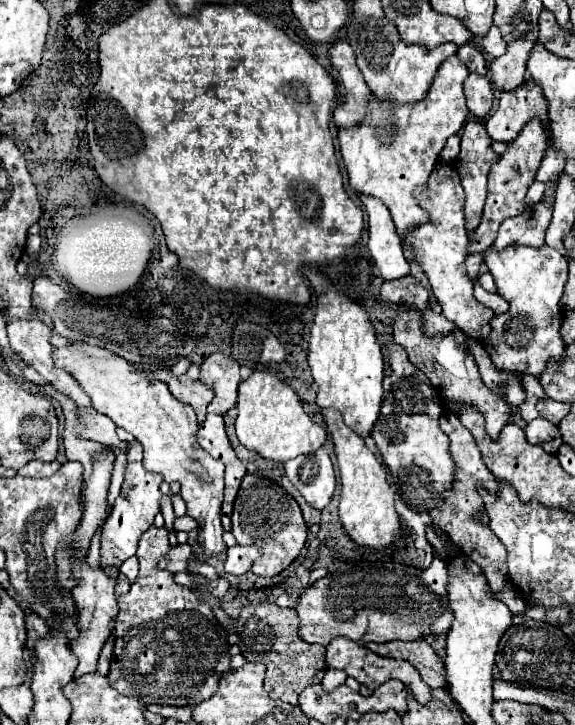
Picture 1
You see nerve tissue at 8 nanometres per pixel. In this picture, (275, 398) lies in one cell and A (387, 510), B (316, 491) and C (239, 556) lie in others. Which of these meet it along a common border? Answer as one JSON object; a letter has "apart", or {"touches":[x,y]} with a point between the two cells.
{"A":{"touches":[325,428]},"B":{"touches":[303,454]},"C":"apart"}

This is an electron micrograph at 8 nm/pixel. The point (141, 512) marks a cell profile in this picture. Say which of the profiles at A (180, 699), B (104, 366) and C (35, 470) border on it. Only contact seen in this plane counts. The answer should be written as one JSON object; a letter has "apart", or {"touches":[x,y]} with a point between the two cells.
{"A":{"touches":[140,538]},"B":{"touches":[142,463]},"C":"apart"}

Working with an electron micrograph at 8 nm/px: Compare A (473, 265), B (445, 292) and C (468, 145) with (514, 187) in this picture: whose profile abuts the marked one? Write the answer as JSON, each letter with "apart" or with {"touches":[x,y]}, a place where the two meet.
{"A":{"touches":[477,252]},"B":{"touches":[467,244]},"C":{"touches":[486,195]}}

